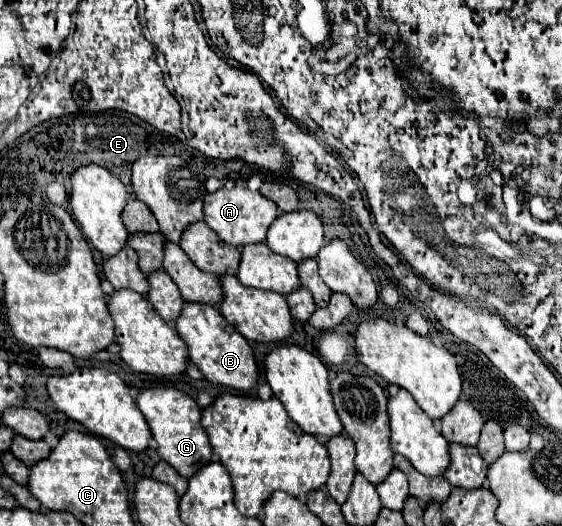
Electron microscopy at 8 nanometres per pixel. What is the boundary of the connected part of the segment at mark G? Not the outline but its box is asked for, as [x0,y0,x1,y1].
[137,388,211,478]

